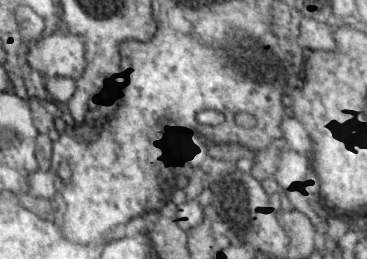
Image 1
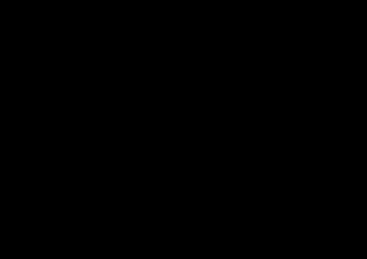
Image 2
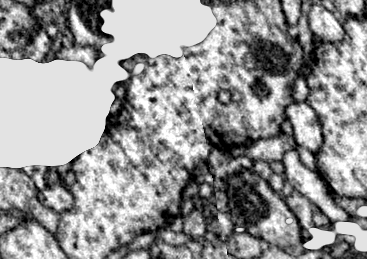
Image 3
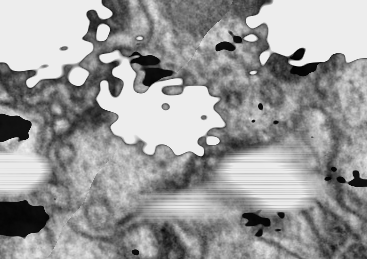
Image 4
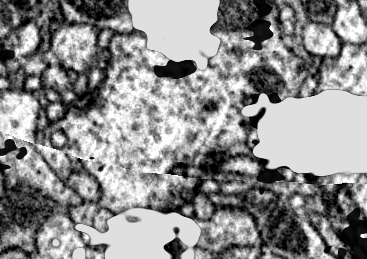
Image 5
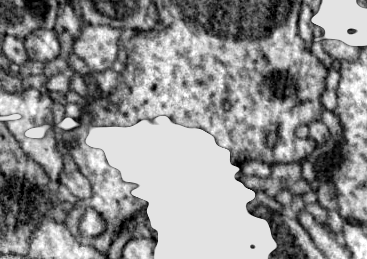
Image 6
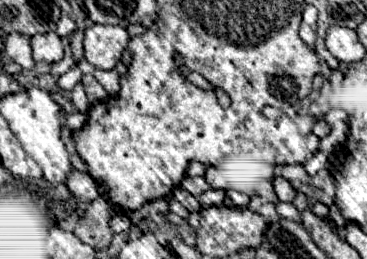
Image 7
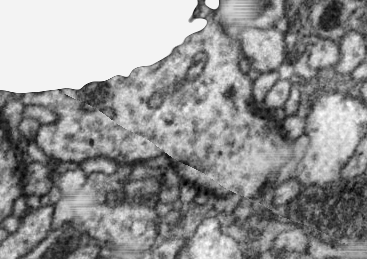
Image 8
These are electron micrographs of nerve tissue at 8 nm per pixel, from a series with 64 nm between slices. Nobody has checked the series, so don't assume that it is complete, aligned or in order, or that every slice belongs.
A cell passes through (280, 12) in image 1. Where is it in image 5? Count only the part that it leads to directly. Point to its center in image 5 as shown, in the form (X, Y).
(287, 16)

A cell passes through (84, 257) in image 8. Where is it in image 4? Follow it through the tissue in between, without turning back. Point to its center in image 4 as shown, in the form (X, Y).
(261, 251)

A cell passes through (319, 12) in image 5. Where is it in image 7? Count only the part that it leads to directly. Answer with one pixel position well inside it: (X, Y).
(347, 8)

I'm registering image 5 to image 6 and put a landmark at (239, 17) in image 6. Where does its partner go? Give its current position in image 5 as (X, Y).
(224, 15)

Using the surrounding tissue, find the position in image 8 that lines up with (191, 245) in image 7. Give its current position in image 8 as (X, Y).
(166, 241)

